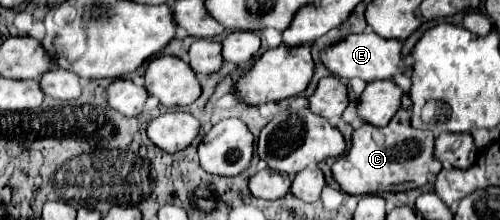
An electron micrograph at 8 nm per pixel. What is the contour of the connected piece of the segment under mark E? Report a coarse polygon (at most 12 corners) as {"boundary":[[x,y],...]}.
{"boundary":[[367,30],[323,50],[339,78],[407,74],[399,40]]}

